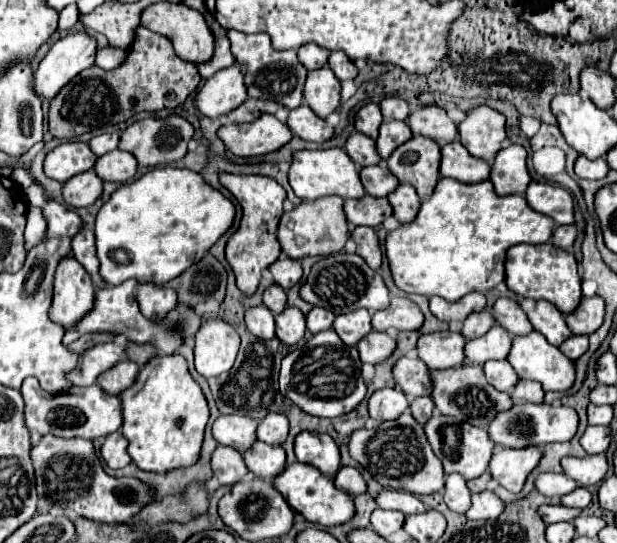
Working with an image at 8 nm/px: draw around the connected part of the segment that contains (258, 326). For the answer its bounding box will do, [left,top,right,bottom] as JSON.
[245,307,275,339]

